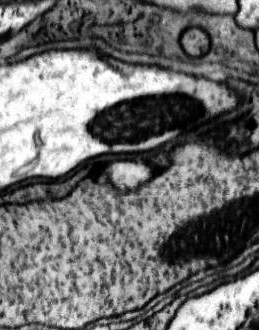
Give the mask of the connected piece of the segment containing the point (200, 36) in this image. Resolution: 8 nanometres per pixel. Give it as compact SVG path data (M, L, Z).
M188 28L188 30L184 30L180 42L182 42L182 48L190 56L202 56L210 48L210 36L202 28Z

